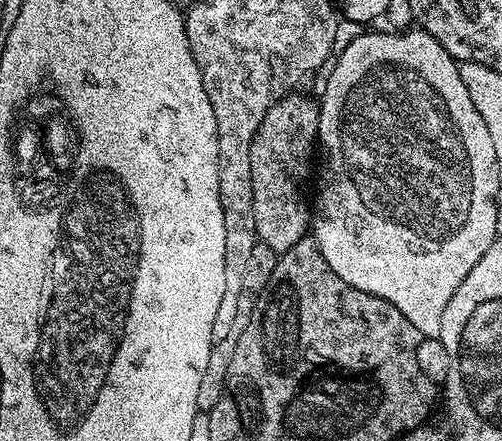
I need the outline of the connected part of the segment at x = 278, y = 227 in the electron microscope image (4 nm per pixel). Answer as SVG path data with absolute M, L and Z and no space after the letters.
M295 91L293 93L288 93L282 96L279 96L277 100L275 100L274 104L270 106L270 110L268 111L268 115L264 115L264 123L260 123L260 131L256 131L256 139L252 141L252 151L250 154L252 155L252 191L254 192L254 214L256 215L256 231L258 232L258 239L261 244L267 245L268 247L272 247L272 251L276 254L281 255L284 251L288 251L288 247L292 247L296 243L300 243L300 239L304 236L307 236L308 230L312 225L312 205L306 202L306 188L310 185L310 168L314 165L314 149L316 153L316 146L319 144L318 139L318 128L320 127L320 105L317 100L314 101L310 97L305 97L305 92Z

